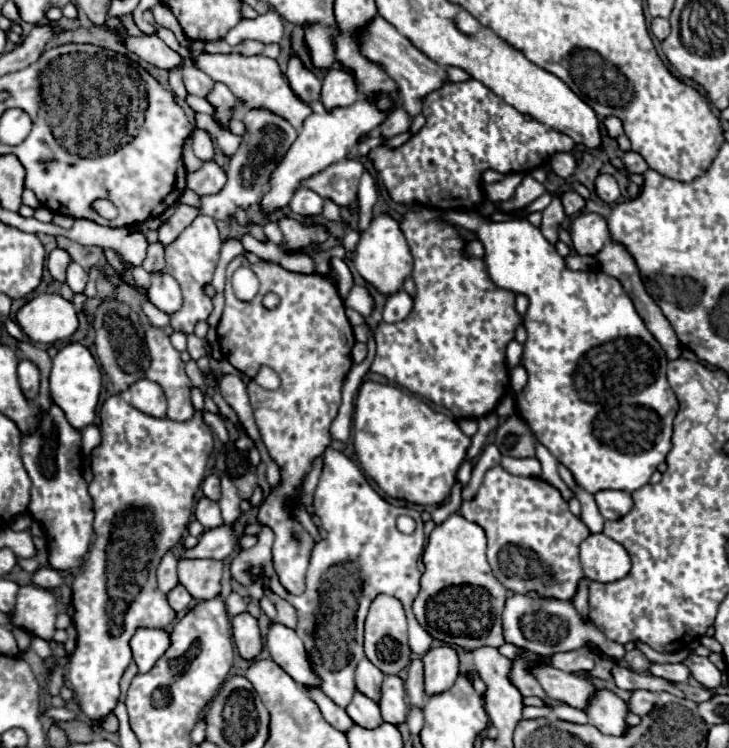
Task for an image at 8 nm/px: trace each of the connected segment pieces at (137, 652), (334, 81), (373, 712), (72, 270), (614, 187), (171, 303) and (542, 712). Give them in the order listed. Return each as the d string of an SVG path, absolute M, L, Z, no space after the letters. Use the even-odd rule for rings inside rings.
M139 629L131 639L133 661L139 665L139 673L147 673L167 647L171 647L171 633L167 629Z
M329 69L323 79L323 91L321 91L321 103L325 109L335 107L347 107L355 103L359 97L357 81L355 77L345 69Z
M355 691L353 701L347 705L347 715L361 727L373 729L379 727L383 723L381 713L379 713L379 705L373 699L367 699L367 695L363 695L361 691Z
M71 261L69 267L67 267L67 275L69 275L69 287L71 287L71 291L73 293L83 293L85 287L87 287L87 281L89 281L87 271L79 263Z
M599 175L595 179L595 187L597 187L597 195L601 199L605 199L607 203L615 203L621 197L619 185L617 185L617 181L611 175Z
M163 271L151 273L149 299L151 299L151 303L155 307L165 311L167 315L177 311L181 307L181 303L183 303L181 291L179 291L179 283L175 283L175 279L171 275L163 273Z
M549 705L543 707L524 706L522 711L522 719L530 720L546 717L551 712L552 707Z

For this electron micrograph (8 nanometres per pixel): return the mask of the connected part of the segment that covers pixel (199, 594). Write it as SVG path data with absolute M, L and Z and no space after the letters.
M181 559L179 561L179 583L197 599L215 599L221 593L221 561L215 559Z

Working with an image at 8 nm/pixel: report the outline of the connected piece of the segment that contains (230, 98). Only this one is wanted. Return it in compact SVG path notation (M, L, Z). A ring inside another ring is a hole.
M213 83L213 89L207 93L205 99L213 105L221 105L221 109L227 107L227 121L231 119L233 105L235 105L235 95L231 93L231 89L225 83Z

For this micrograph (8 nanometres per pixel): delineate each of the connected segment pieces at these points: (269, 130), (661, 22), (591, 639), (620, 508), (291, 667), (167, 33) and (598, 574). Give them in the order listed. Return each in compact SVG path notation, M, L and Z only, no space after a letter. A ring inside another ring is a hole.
M263 107L249 109L247 115L243 117L243 125L245 125L245 135L237 153L231 157L227 185L217 195L201 197L201 213L213 219L227 219L229 215L235 213L237 207L249 207L253 203L259 203L265 193L265 187L271 181L271 171L275 171L275 167L279 165L279 159L283 159L283 155L287 153L287 147L291 147L291 143L299 135L299 131L291 127L287 119Z
M661 17L653 19L653 21L651 21L651 31L653 31L653 35L655 35L659 41L663 41L663 39L669 35L669 21L667 21L667 19L661 19Z
M513 595L505 603L503 611L503 633L507 643L515 643L533 653L553 655L557 651L571 651L581 645L589 645L599 653L611 655L615 661L623 659L625 649L619 643L613 643L603 637L603 633L593 623L583 623L569 601L557 599L531 599L527 595Z
M599 491L595 495L595 501L599 505L599 511L601 515L607 519L607 521L615 521L615 519L621 519L623 515L627 515L633 507L633 501L631 501L631 493L627 491Z
M273 621L267 631L265 647L269 649L273 661L297 683L307 687L319 687L319 677L311 671L303 641L291 627Z
M157 27L157 31L155 31L155 35L159 35L171 49L179 49L179 41L175 39L175 33L171 31L171 29L167 29L167 27Z
M589 535L581 543L581 565L583 573L591 581L619 581L631 569L631 559L627 551L607 535Z

